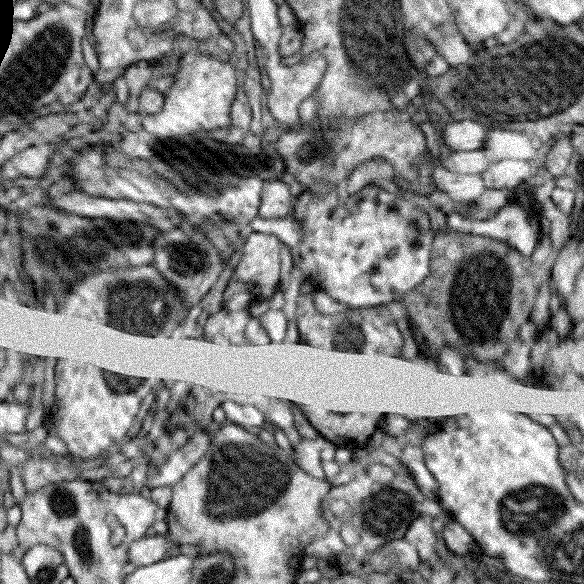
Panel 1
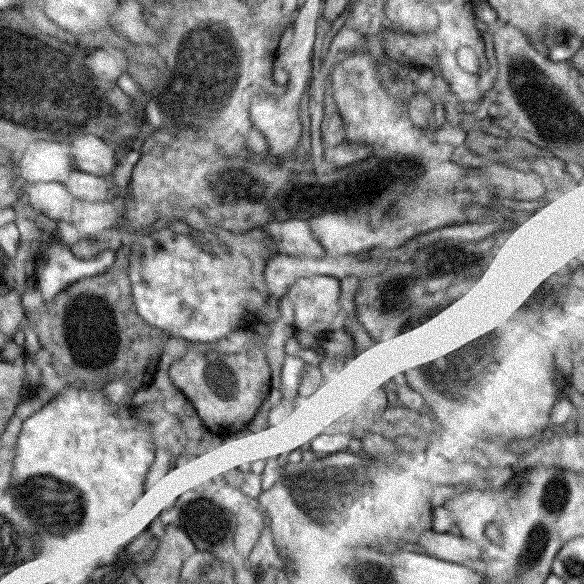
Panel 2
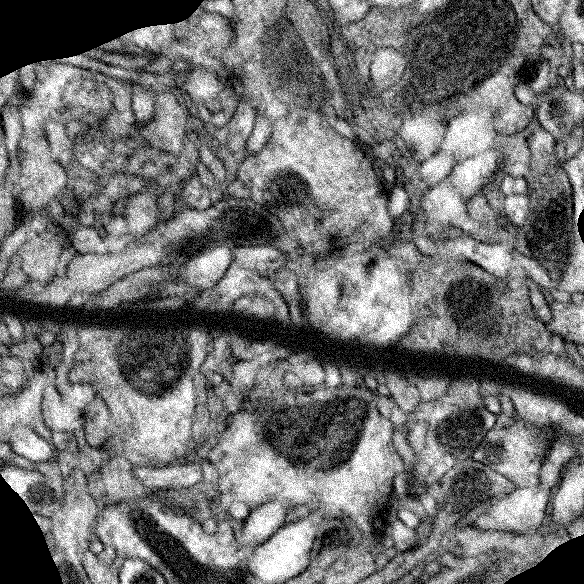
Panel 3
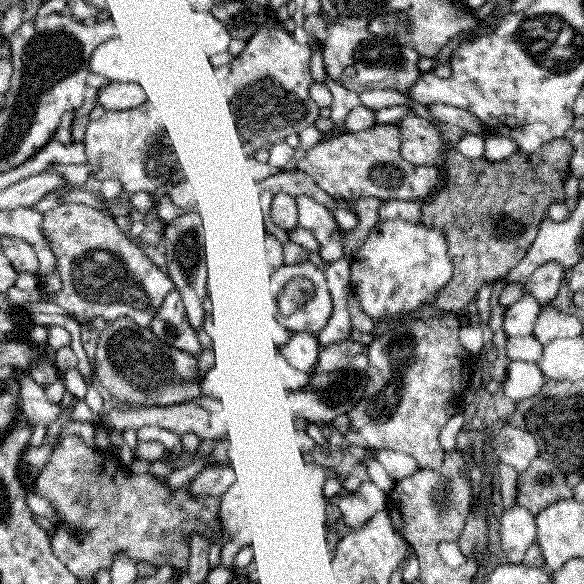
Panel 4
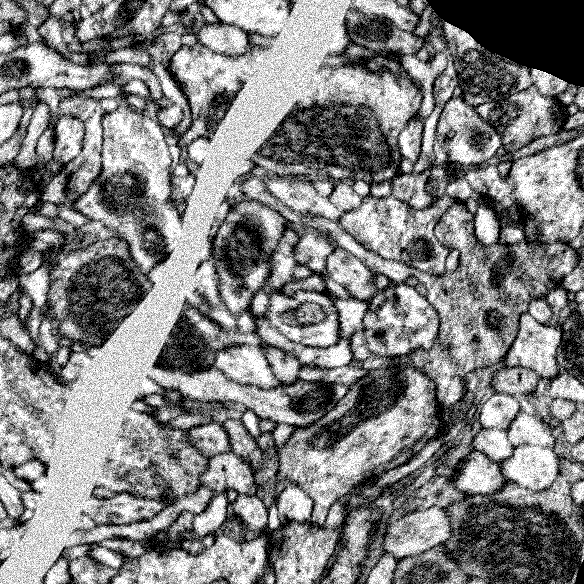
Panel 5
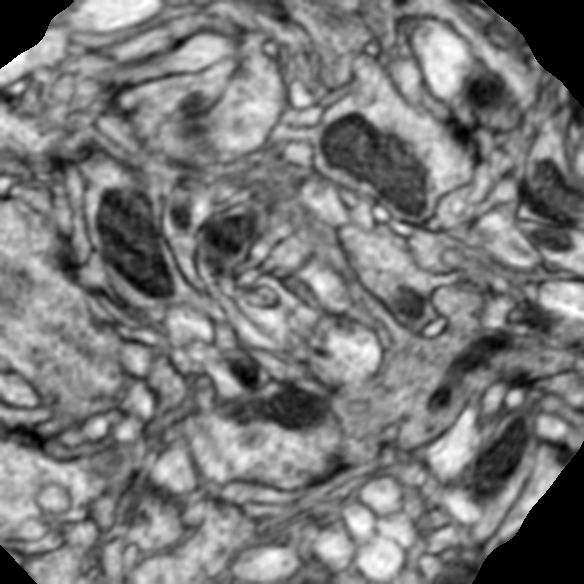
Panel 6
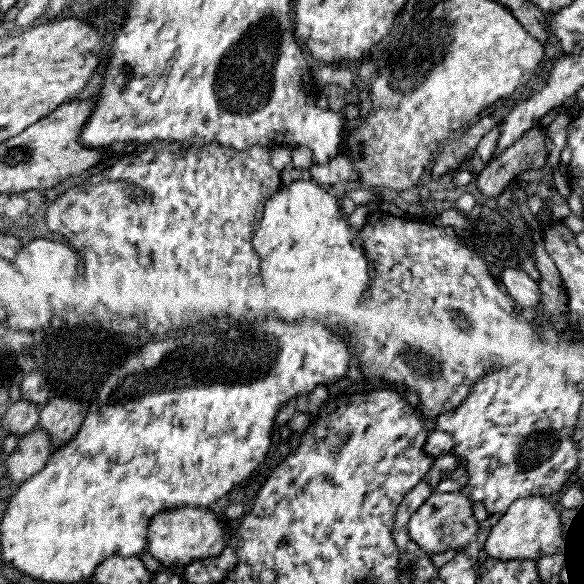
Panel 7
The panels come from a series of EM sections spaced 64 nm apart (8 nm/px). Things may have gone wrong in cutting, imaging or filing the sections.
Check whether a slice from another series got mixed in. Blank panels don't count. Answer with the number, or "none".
7

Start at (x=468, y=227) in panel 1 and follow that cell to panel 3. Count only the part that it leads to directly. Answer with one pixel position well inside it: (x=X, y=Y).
(x=500, y=259)

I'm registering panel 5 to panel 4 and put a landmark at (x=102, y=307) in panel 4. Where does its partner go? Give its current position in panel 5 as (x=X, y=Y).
(x=106, y=223)

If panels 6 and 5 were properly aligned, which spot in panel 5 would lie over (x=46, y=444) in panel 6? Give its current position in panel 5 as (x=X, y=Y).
(x=182, y=544)

